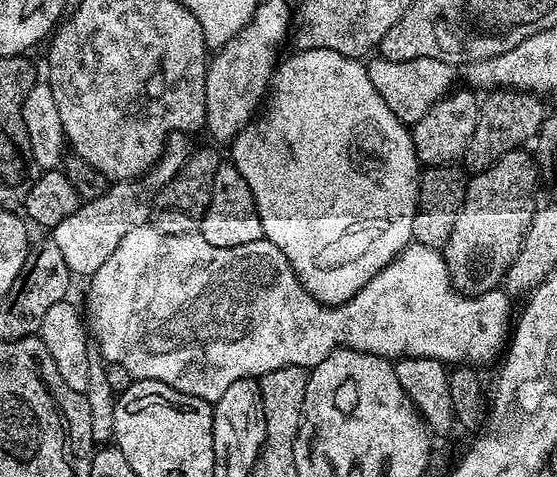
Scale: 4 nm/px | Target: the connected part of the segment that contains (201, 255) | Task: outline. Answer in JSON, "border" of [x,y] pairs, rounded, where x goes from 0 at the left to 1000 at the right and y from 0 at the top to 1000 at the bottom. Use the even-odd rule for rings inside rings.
{"border":[[[268,474],[237,482],[237,491],[223,491],[223,507],[215,507],[215,516],[208,516],[208,526],[196,537],[194,549],[187,549],[187,558],[180,558],[180,566],[172,566],[169,577],[160,581],[158,595],[162,595],[162,623],[154,629],[156,648],[153,646],[158,656],[158,696],[167,719],[181,734],[183,751],[192,763],[223,767],[223,776],[230,776],[230,784],[241,797],[294,801],[330,826],[379,843],[393,839],[402,818],[417,809],[417,801],[469,792],[488,776],[503,776],[503,767],[539,767],[555,776],[582,759],[582,751],[589,751],[589,742],[596,742],[607,730],[630,730],[641,738],[659,738],[670,746],[695,751],[759,746],[792,755],[803,767],[860,767],[858,763],[873,763],[878,755],[896,753],[898,732],[910,711],[912,690],[919,679],[919,654],[916,662],[919,629],[907,610],[889,608],[860,621],[829,618],[815,606],[815,593],[810,591],[804,574],[801,543],[794,539],[792,526],[741,507],[706,549],[689,558],[682,574],[666,583],[637,621],[598,642],[578,637],[567,625],[560,625],[553,608],[546,608],[524,558],[510,541],[510,532],[496,524],[496,516],[481,501],[472,499],[460,507],[443,507],[438,516],[404,520],[381,516],[381,507],[366,507],[366,499],[355,486],[303,495]]]}

